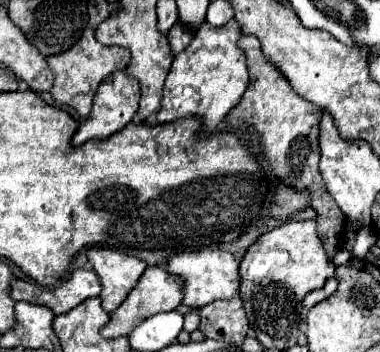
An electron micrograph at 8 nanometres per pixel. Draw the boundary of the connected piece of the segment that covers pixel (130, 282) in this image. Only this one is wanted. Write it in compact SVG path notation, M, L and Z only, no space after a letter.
M106 247L88 249L86 255L102 281L102 307L108 313L112 313L124 303L128 293L136 287L138 279L146 271L146 263L132 255L124 255L120 251L112 251Z

